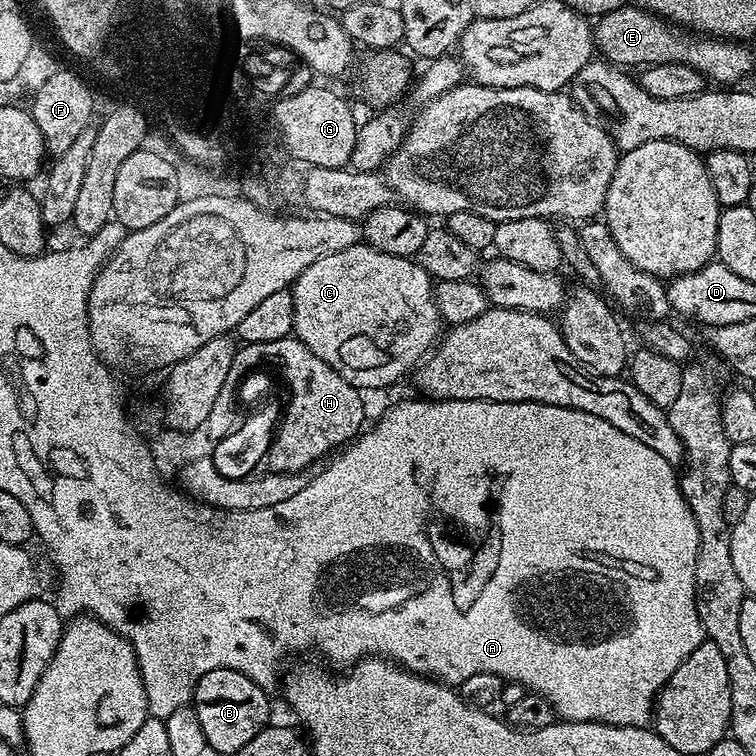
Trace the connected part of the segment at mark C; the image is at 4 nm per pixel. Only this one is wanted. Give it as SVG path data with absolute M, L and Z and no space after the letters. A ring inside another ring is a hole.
M368 242L355 244L346 250L338 250L338 254L326 254L322 258L318 258L318 262L310 262L310 266L306 266L306 270L302 270L302 274L296 279L296 283L292 285L290 291L294 298L294 326L292 331L296 339L301 340L310 350L314 350L314 354L318 354L318 358L322 358L322 362L326 362L326 366L330 366L330 370L342 374L342 378L346 378L346 382L350 382L350 386L361 390L388 388L391 384L398 383L412 367L413 371L435 349L442 336L442 328L440 332L442 319L436 305L432 276L426 274L426 270L422 270L422 266L416 263L415 259L383 253L382 250L372 247Z

